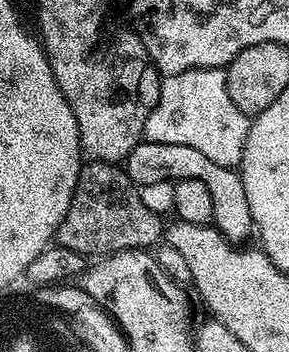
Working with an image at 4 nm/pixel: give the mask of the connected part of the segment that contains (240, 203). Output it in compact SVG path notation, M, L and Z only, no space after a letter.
M167 144L167 161L163 165L163 174L172 182L189 178L197 178L201 182L205 182L205 186L209 186L209 194L213 194L213 206L220 234L236 246L250 241L247 240L250 236L252 239L255 232L253 210L249 206L249 198L245 196L245 182L235 168L217 166L217 162L205 158L205 154L201 154L201 150L193 150L193 146Z

